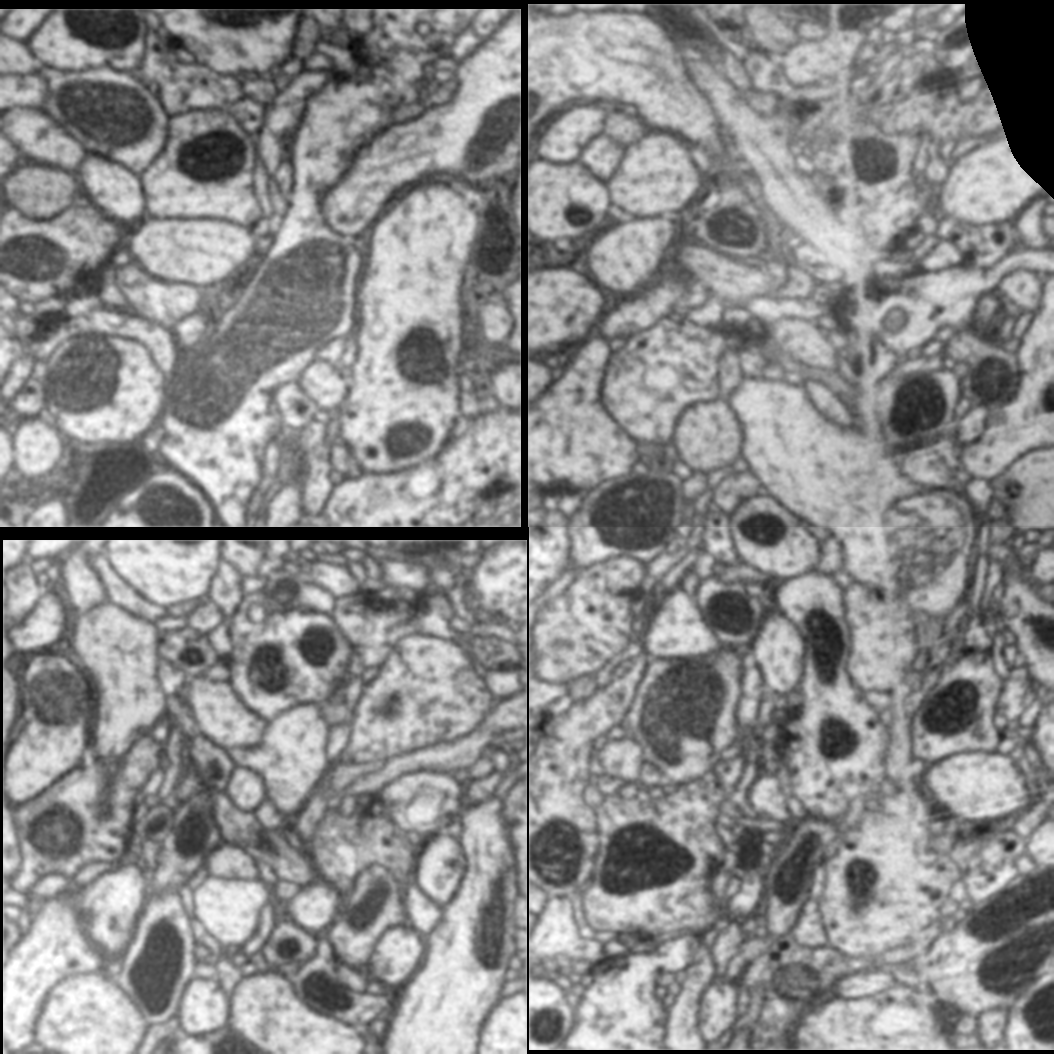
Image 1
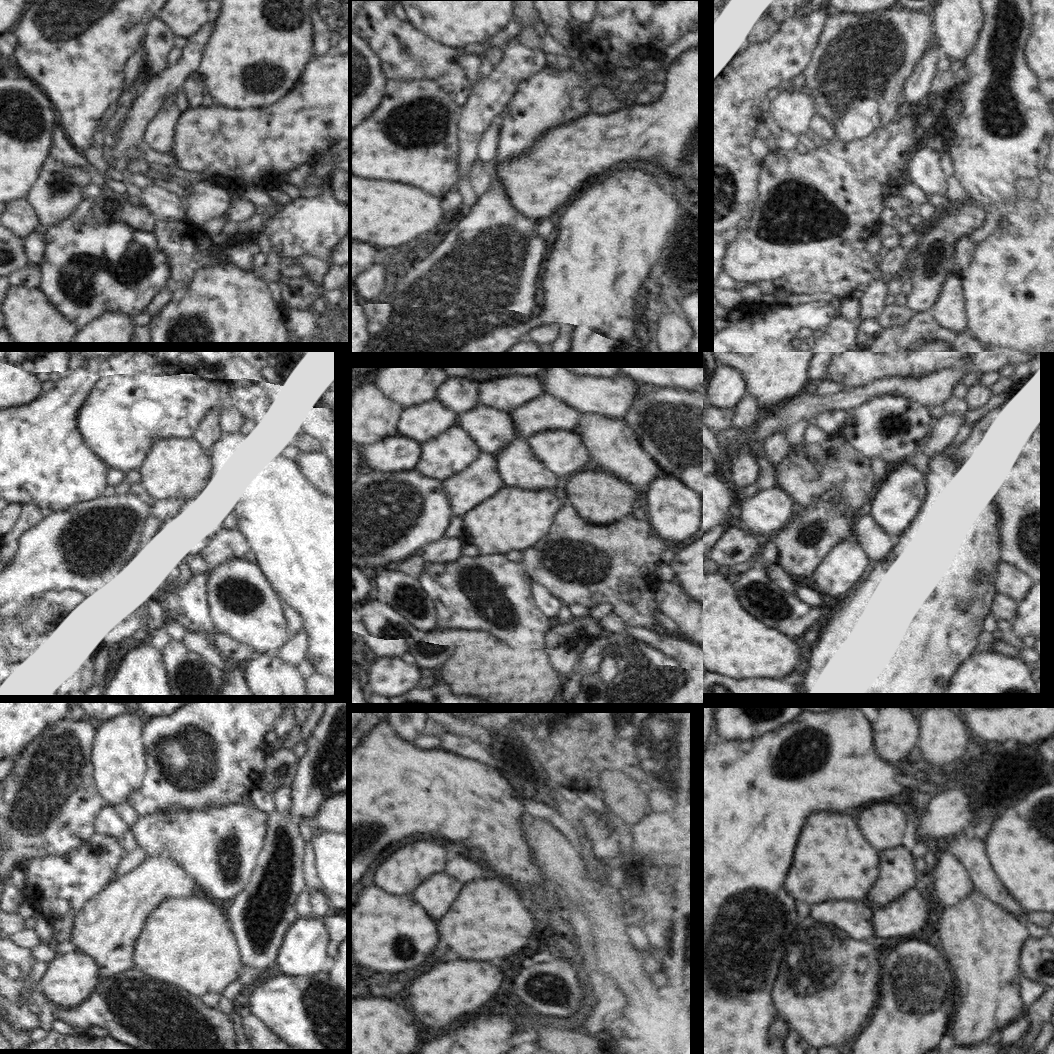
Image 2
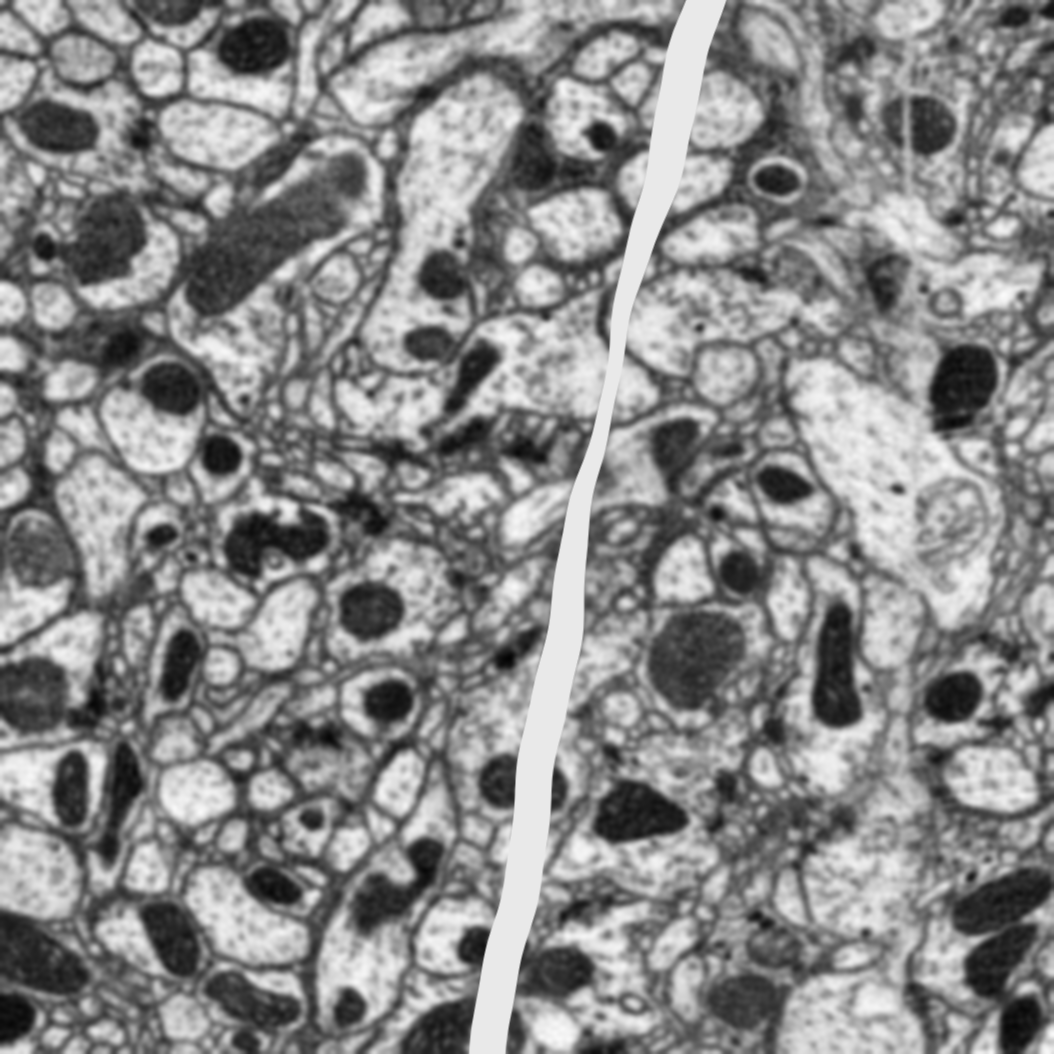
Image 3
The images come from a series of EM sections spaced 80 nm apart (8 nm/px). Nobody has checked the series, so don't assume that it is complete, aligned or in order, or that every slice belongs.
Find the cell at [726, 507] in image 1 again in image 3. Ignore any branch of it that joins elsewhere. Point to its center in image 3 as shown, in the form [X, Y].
[778, 433]

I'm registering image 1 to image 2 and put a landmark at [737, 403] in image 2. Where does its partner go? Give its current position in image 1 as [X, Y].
[261, 800]

